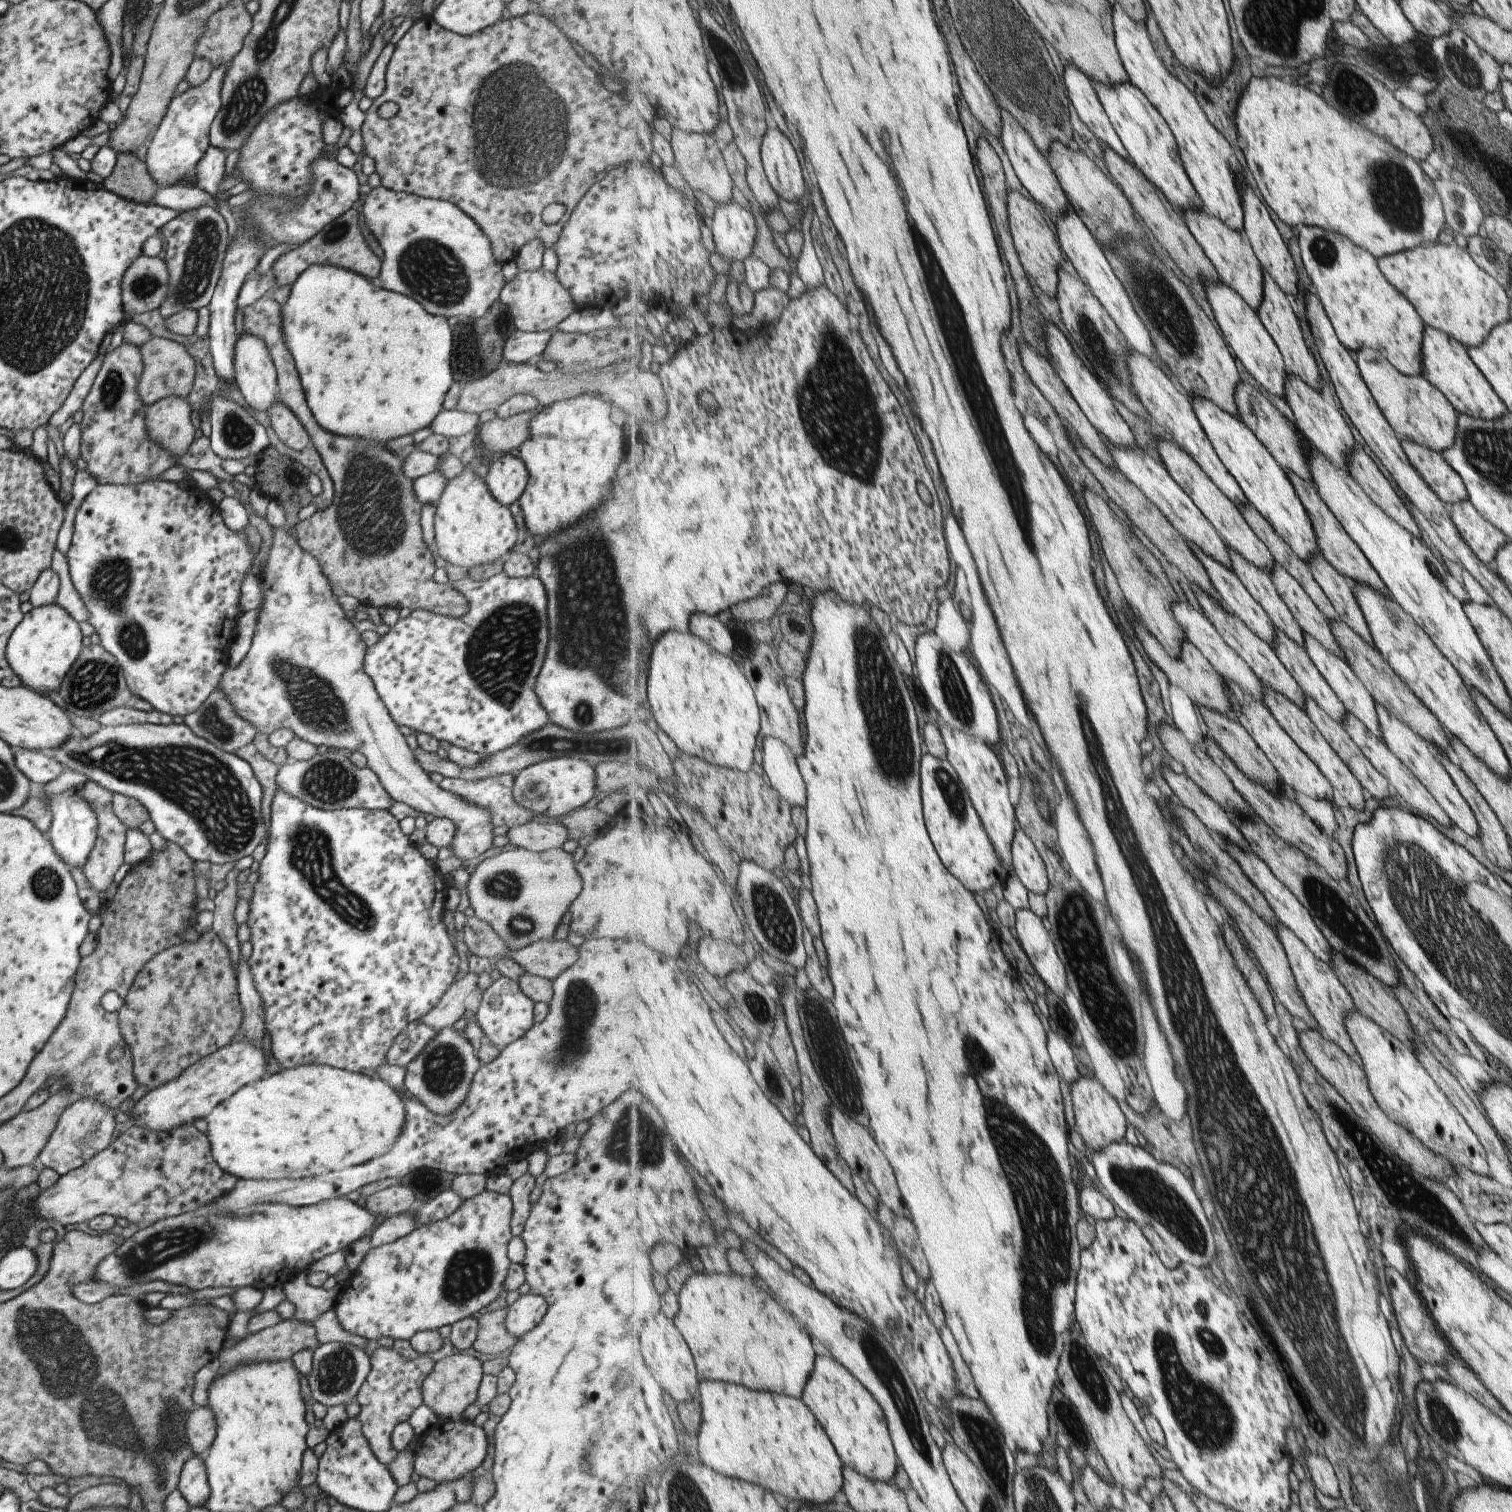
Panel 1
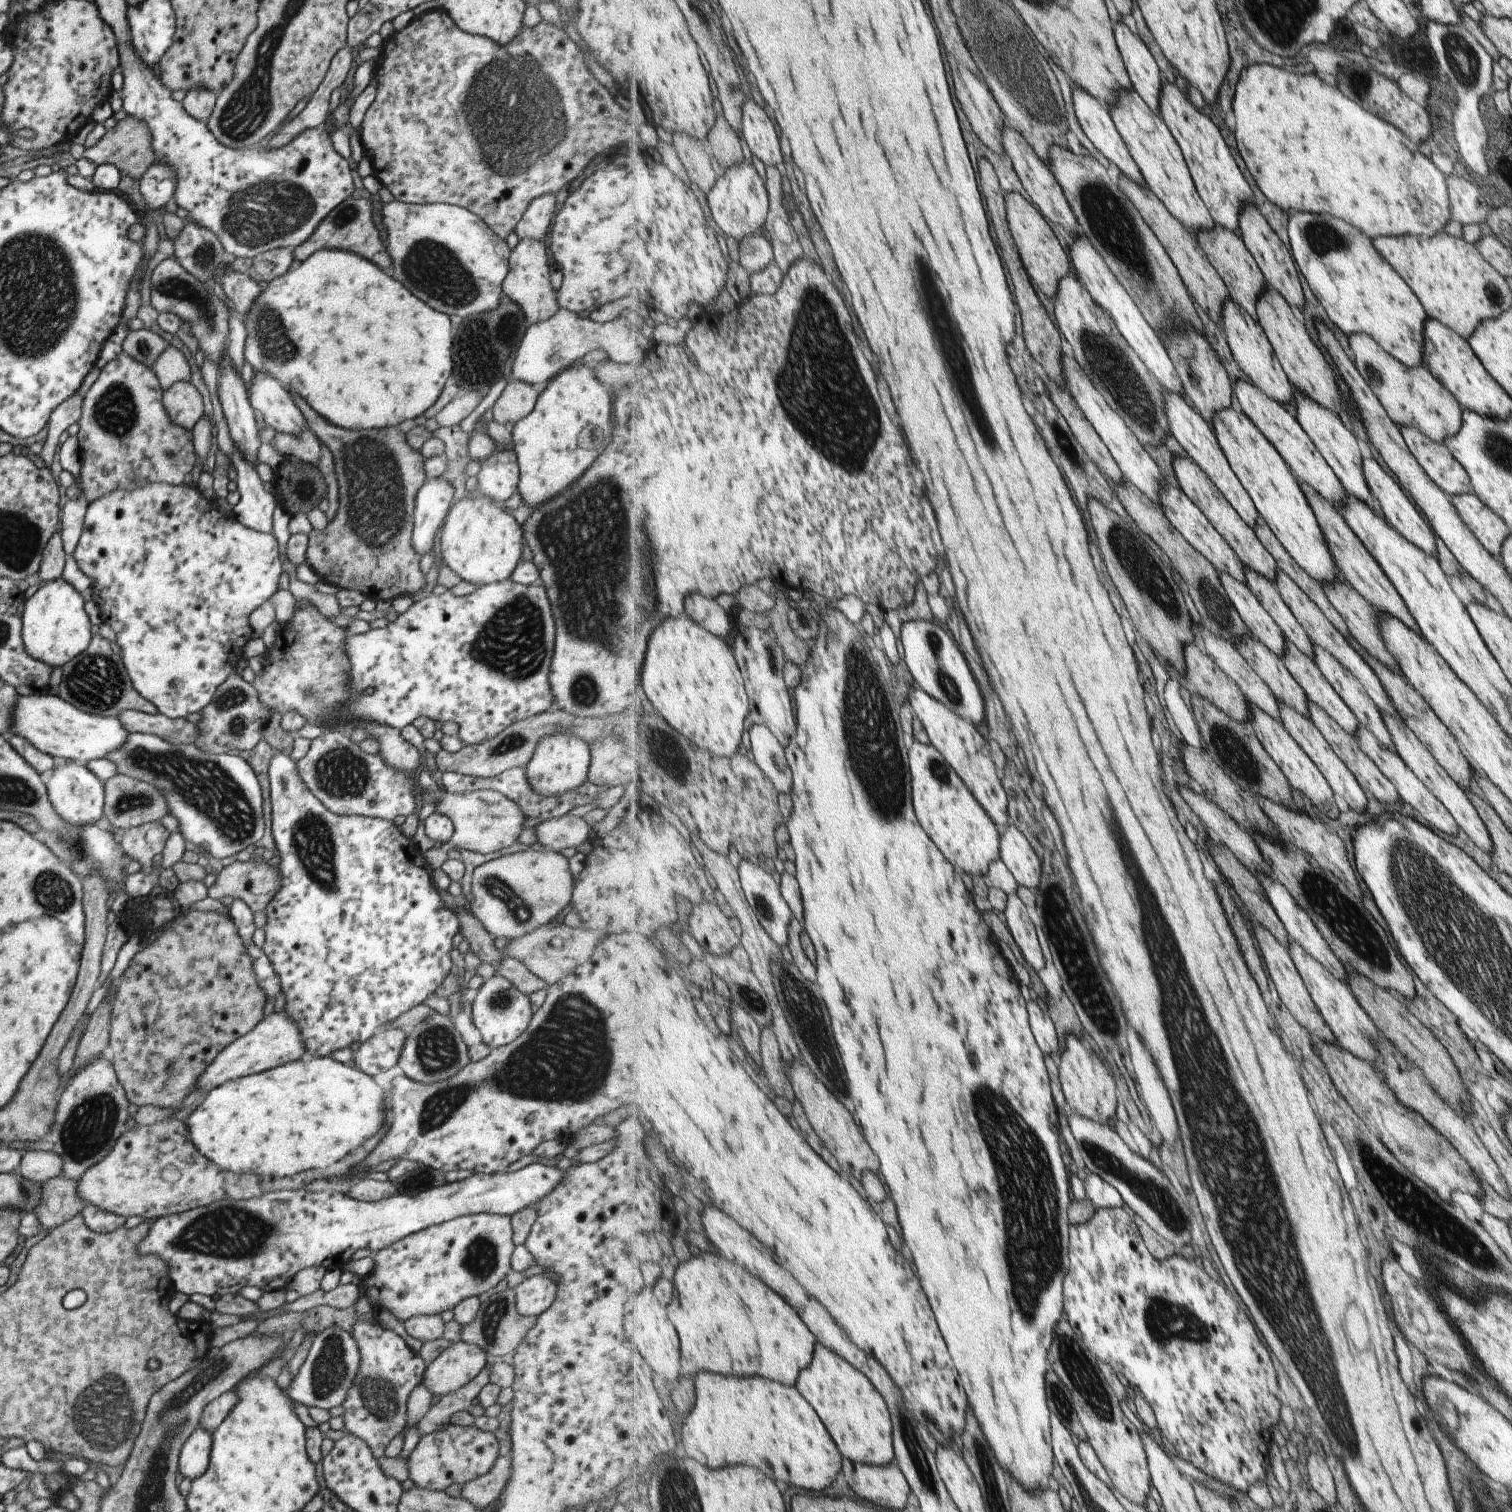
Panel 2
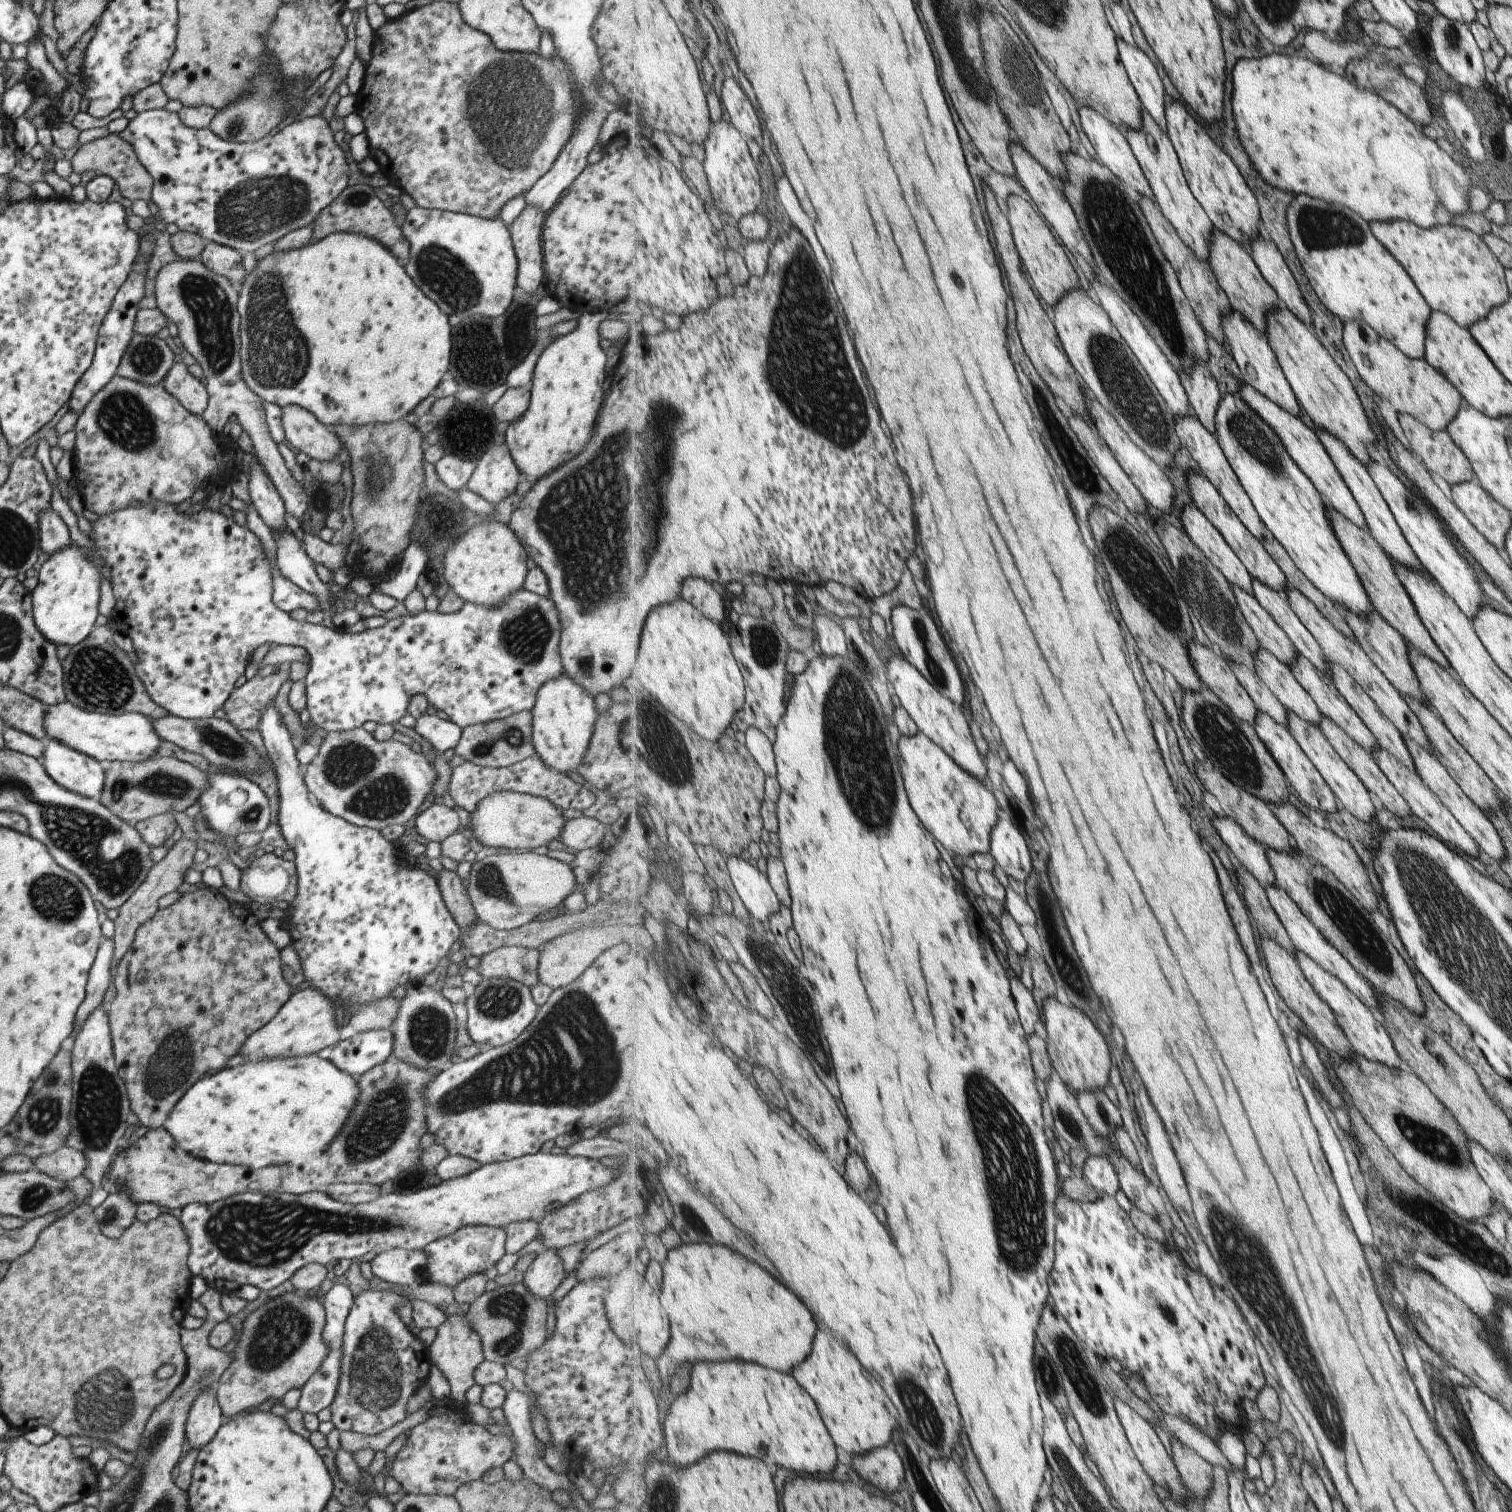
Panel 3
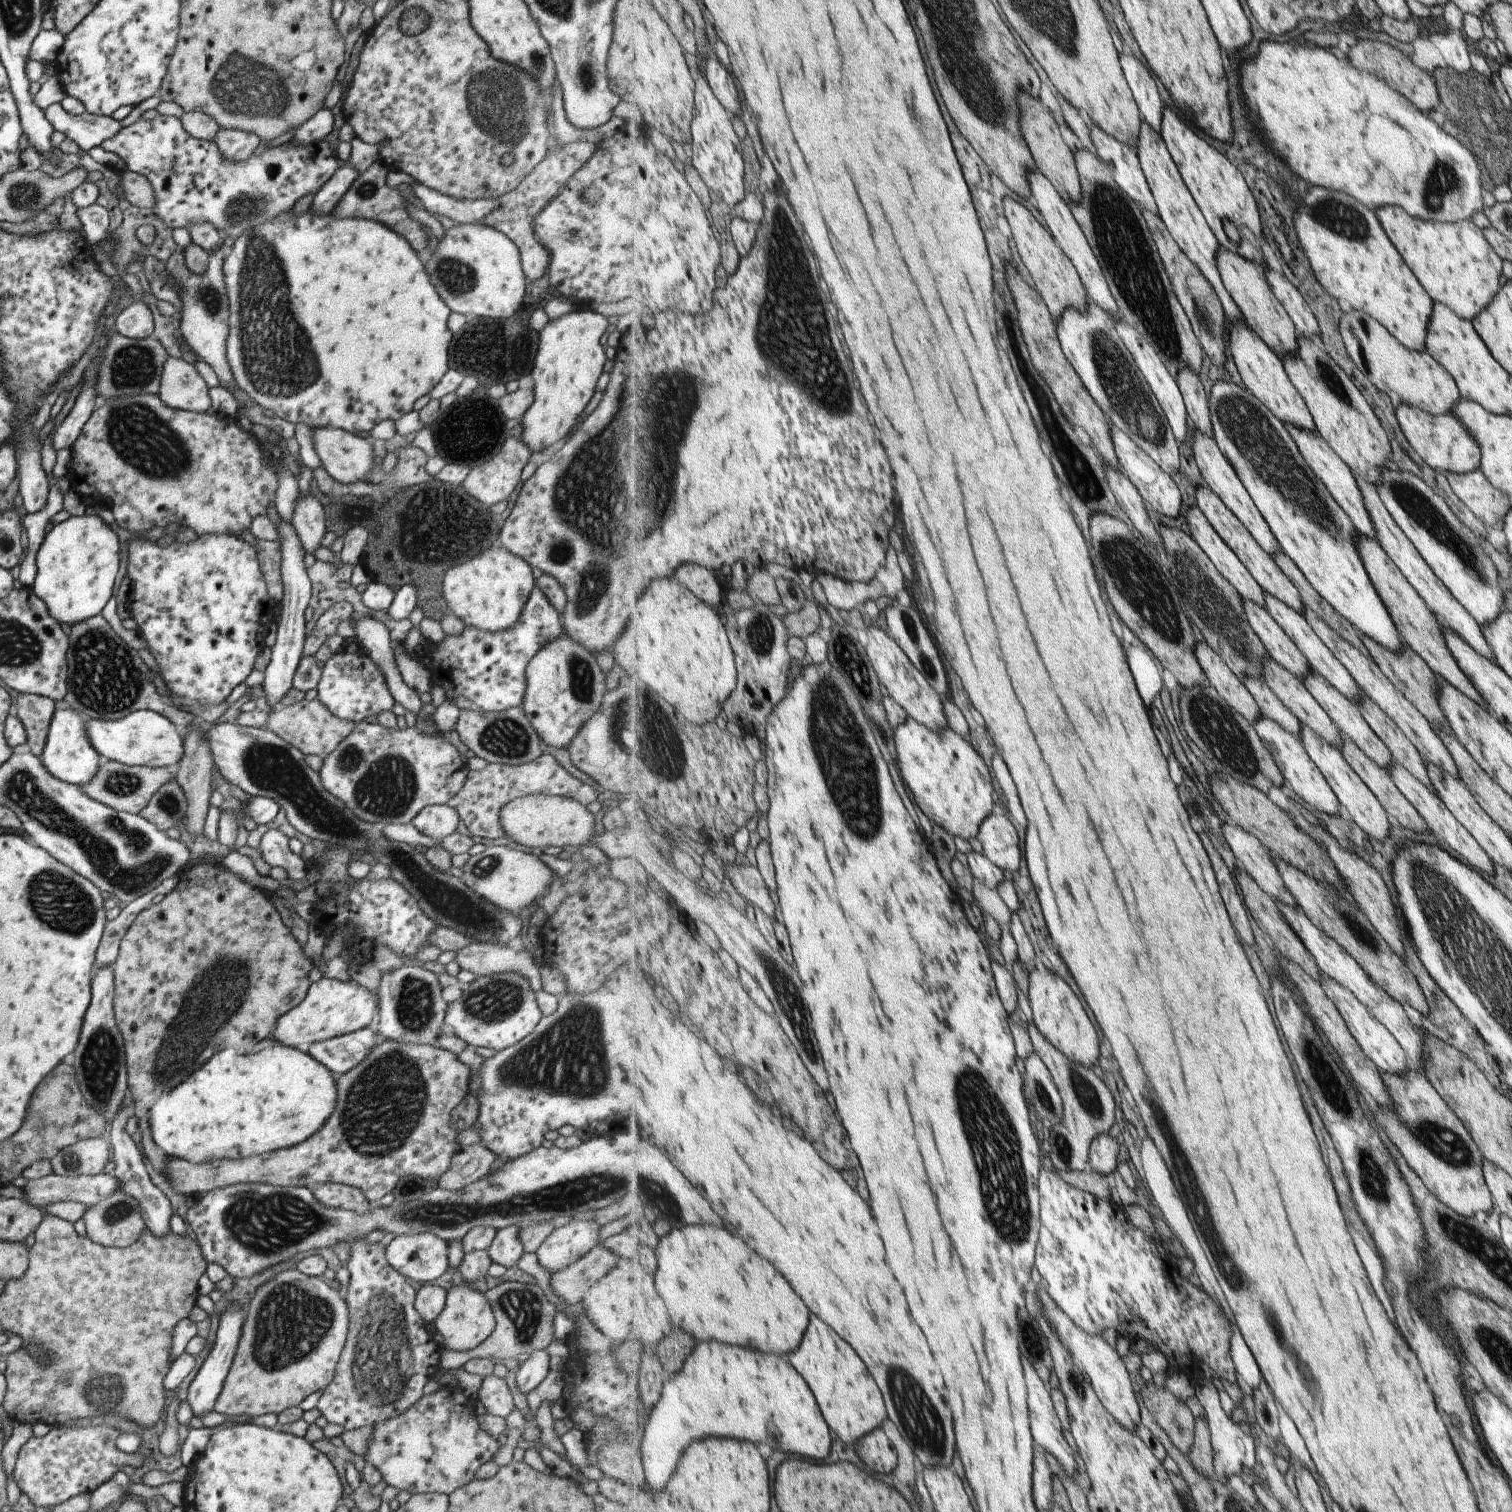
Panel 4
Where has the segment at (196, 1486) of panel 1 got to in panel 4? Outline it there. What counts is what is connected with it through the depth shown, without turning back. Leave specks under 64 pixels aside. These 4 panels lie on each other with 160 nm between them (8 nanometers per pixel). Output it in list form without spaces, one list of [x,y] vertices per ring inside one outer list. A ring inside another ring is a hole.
[[[230,1305],[225,1311],[221,1311],[222,1315],[216,1328],[216,1339],[213,1342],[213,1346],[188,1386],[185,1399],[191,1408],[192,1416],[200,1418],[203,1414],[213,1410],[216,1398],[219,1396],[222,1387],[222,1382],[233,1360],[239,1340],[240,1328],[243,1325],[243,1310],[245,1309],[238,1305]]]

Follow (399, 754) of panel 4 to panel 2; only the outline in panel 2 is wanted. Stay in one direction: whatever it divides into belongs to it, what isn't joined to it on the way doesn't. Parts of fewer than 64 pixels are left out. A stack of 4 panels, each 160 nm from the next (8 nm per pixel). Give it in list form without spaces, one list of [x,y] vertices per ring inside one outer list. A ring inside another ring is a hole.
[[[322,732],[310,741],[305,756],[294,763],[307,790],[333,814],[379,817],[392,821],[399,814],[406,817],[419,806],[410,790],[414,783],[412,775],[390,769],[377,753],[370,755],[363,752],[343,733]]]

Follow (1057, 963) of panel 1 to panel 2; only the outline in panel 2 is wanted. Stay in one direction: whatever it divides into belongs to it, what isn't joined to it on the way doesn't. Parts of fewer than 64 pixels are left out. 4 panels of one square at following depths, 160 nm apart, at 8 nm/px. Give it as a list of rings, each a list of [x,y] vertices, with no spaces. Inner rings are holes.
[[[1018,894],[1008,896],[1008,905],[1003,916],[1027,962],[1037,973],[1045,970],[1045,956],[1039,944],[1035,924],[1027,912],[1027,905]]]

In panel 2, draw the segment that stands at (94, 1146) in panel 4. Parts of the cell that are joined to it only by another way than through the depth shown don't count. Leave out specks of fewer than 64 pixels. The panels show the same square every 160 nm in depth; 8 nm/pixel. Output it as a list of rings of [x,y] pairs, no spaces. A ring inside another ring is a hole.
[[[51,1151],[22,1152],[17,1174],[32,1183],[42,1183],[61,1175],[61,1159]]]

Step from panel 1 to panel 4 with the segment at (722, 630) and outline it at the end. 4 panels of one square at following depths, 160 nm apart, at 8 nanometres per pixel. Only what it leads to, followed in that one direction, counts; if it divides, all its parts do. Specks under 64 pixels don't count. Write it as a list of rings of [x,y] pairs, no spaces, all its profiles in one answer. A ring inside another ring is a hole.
[[[693,563],[677,571],[675,578],[681,581],[698,599],[710,607],[719,606],[723,600],[723,588],[712,570]]]

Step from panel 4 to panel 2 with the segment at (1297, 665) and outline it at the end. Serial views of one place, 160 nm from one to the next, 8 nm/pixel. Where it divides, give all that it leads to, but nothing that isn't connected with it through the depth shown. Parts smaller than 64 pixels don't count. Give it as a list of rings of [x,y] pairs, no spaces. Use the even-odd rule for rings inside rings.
[[[1228,572],[1220,573],[1220,579],[1227,596],[1248,626],[1249,632],[1277,656],[1283,658],[1288,644],[1287,638],[1268,609],[1261,604],[1256,593],[1246,582],[1237,580]]]

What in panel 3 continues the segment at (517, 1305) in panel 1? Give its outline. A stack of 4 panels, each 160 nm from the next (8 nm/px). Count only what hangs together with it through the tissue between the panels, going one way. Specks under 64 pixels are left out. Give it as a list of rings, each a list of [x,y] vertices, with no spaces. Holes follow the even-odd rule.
[[[545,1249],[537,1254],[522,1273],[522,1282],[535,1298],[546,1300],[564,1277],[561,1260],[555,1255],[557,1249]]]

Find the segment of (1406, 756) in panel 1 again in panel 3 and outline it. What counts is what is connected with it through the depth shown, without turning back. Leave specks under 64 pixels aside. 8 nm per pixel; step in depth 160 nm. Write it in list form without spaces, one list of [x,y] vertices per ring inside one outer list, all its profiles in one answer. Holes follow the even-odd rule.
[[[1403,736],[1403,739],[1407,745],[1408,752],[1411,754],[1414,770],[1423,781],[1423,784],[1445,805],[1445,808],[1453,815],[1459,826],[1465,832],[1468,832],[1470,837],[1473,837],[1478,848],[1481,848],[1487,856],[1499,862],[1504,857],[1505,851],[1495,826],[1487,820],[1487,817],[1483,814],[1483,810],[1476,804],[1473,804],[1473,801],[1469,800],[1468,796],[1465,796],[1465,793],[1458,787],[1456,781],[1449,776],[1444,765],[1437,760],[1434,754],[1426,751],[1421,745],[1415,744],[1408,736]]]

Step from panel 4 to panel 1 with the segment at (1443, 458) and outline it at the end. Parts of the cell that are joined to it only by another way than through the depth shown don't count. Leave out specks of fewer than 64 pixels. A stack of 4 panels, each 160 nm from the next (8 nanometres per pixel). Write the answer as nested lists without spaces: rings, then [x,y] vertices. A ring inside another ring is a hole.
[[[1408,440],[1402,443],[1405,456],[1416,473],[1445,506],[1459,503],[1468,497],[1459,475],[1443,460],[1440,453]]]

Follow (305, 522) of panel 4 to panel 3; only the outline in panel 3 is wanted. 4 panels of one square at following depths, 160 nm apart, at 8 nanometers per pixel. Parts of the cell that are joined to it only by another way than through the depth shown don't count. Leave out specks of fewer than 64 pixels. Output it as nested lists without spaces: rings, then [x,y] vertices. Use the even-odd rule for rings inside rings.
[[[179,259],[164,264],[157,271],[154,299],[156,308],[169,321],[174,322],[181,347],[195,358],[205,377],[204,387],[208,397],[205,410],[199,418],[212,433],[220,434],[224,423],[230,416],[235,416],[236,422],[251,440],[255,458],[261,463],[271,484],[279,493],[284,510],[297,520],[301,520],[307,504],[305,491],[285,468],[276,444],[268,433],[261,400],[249,390],[240,373],[239,317],[236,309],[238,293],[233,290],[226,278],[214,275],[198,260],[185,262]]]

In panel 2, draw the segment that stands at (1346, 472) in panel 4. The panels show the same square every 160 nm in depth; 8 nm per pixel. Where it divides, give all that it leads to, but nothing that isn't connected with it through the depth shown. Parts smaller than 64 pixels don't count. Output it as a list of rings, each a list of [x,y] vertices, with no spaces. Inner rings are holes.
[[[1246,380],[1235,382],[1235,402],[1239,409],[1251,418],[1251,420],[1265,433],[1265,436],[1272,441],[1273,446],[1281,453],[1281,456],[1288,461],[1295,476],[1301,476],[1301,481],[1314,488],[1326,501],[1337,507],[1344,503],[1345,494],[1340,480],[1337,480],[1335,473],[1329,468],[1327,461],[1320,455],[1320,451],[1312,443],[1312,439],[1304,431],[1303,426],[1291,416],[1280,401],[1265,394],[1255,383]]]

